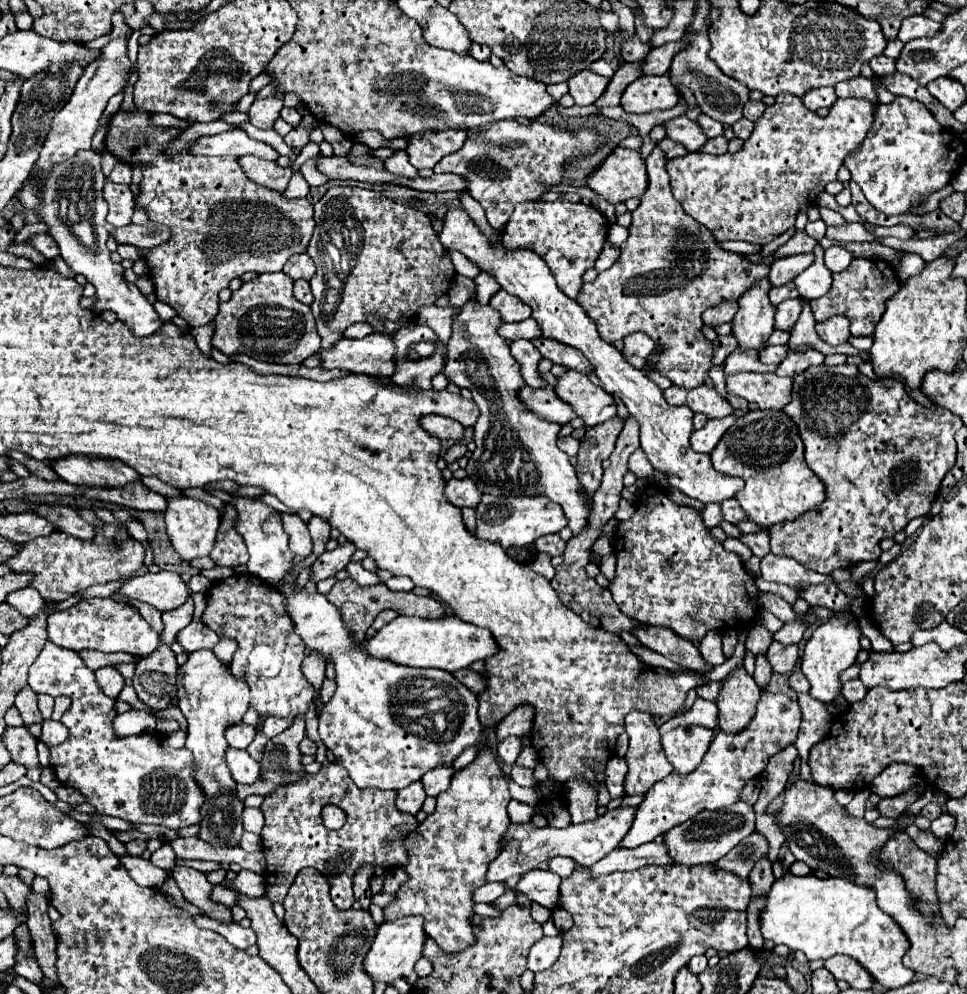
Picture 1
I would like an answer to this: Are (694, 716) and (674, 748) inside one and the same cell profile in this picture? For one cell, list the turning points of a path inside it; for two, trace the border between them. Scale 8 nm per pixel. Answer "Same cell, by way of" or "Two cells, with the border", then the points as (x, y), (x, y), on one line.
Two cells, with the border (662, 736), (665, 733), (670, 733), (673, 729), (677, 729), (677, 727), (689, 727), (689, 725), (696, 724), (715, 730)

